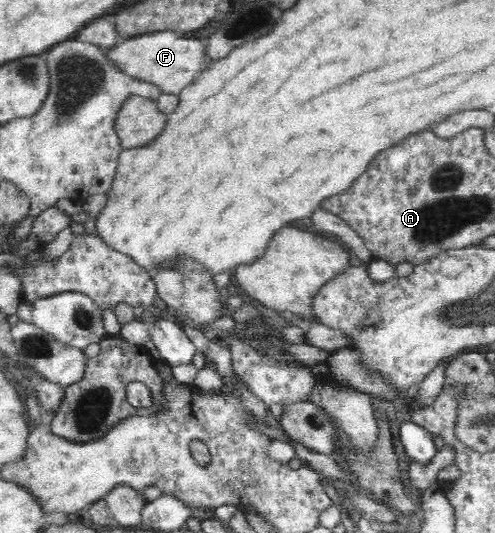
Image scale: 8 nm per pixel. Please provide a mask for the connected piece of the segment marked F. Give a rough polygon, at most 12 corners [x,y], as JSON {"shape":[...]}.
{"shape":[[173,31],[105,51],[128,77],[179,95],[213,61]]}

